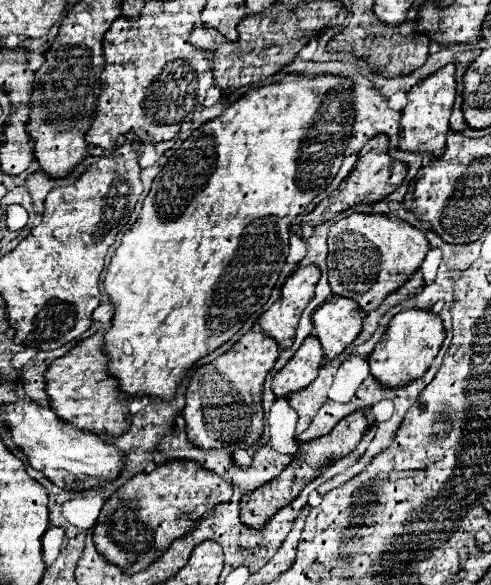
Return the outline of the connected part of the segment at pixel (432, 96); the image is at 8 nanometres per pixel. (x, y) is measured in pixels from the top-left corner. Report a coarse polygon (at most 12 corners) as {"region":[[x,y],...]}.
{"region":[[455,64],[407,94],[399,148],[441,156]]}

